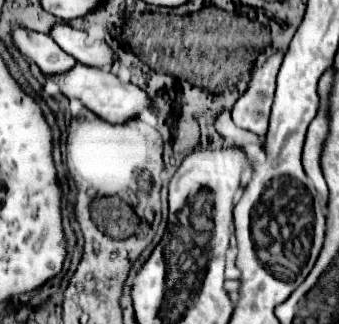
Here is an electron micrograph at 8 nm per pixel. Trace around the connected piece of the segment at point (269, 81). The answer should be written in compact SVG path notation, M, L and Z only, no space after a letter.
M273 52L263 66L257 66L251 74L247 92L237 100L231 112L233 122L237 126L255 132L257 136L265 136L267 132L269 112L275 94L275 76L279 72L281 62L283 62L283 54Z

